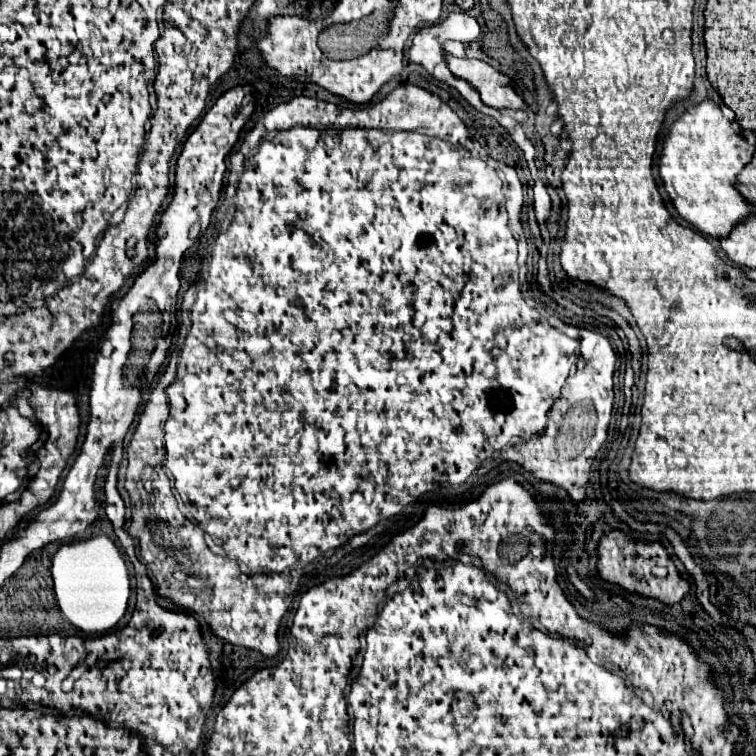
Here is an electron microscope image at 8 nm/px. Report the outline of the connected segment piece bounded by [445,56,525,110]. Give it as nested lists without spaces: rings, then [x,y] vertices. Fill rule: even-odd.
[[[447,56],[445,64],[449,66],[455,78],[465,80],[469,86],[473,86],[479,92],[483,104],[493,108],[513,108],[513,110],[525,108],[525,102],[511,86],[511,80],[505,74],[497,72],[487,62]]]

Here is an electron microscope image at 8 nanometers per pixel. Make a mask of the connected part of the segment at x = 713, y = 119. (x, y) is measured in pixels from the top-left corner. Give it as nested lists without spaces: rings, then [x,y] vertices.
[[[703,100],[701,104],[689,108],[683,116],[679,116],[669,126],[663,140],[661,156],[659,156],[659,176],[679,216],[707,236],[713,236],[713,238],[727,236],[735,226],[735,222],[739,222],[739,218],[745,218],[747,214],[751,214],[751,206],[747,206],[747,202],[743,202],[741,194],[735,190],[735,178],[741,172],[741,166],[745,166],[753,158],[753,152],[755,152],[755,146],[747,144],[745,138],[733,130],[731,122],[723,116],[721,108],[711,100]]]

